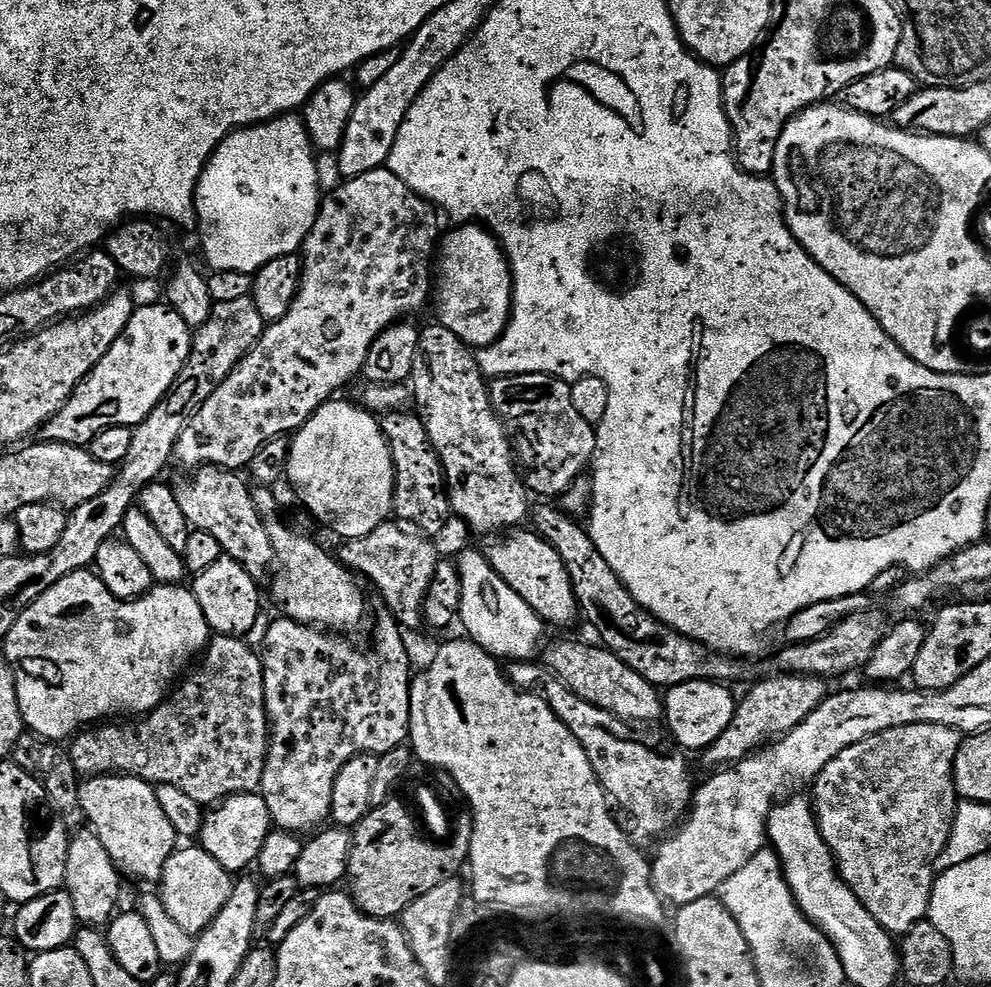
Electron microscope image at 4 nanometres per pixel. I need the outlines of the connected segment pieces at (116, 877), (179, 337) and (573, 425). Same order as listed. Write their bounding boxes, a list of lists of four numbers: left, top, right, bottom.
[[64,830,122,926],[43,303,194,446],[488,374,596,498]]

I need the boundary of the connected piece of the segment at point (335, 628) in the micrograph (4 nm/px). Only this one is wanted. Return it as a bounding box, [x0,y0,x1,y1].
[252,486,364,634]

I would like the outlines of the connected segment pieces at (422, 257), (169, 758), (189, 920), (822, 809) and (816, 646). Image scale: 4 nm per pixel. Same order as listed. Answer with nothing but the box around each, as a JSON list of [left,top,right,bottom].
[[174,166,442,470],[70,635,270,806],[158,846,233,934],[814,726,961,934],[531,502,886,690]]

